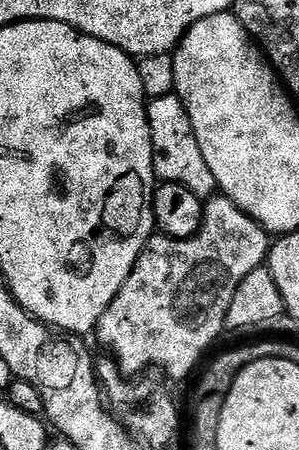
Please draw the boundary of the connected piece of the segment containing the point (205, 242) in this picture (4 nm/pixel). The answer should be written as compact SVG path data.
M222 195L211 197L204 204L201 227L189 239L178 241L176 237L166 235L152 236L141 251L129 279L125 279L125 287L121 287L117 299L109 303L97 326L97 338L112 353L108 354L119 366L120 373L139 375L152 367L163 367L159 365L171 365L175 373L193 372L195 364L204 360L203 352L225 333L229 303L233 303L241 279L266 262L268 248L267 230L241 211L237 203Z

